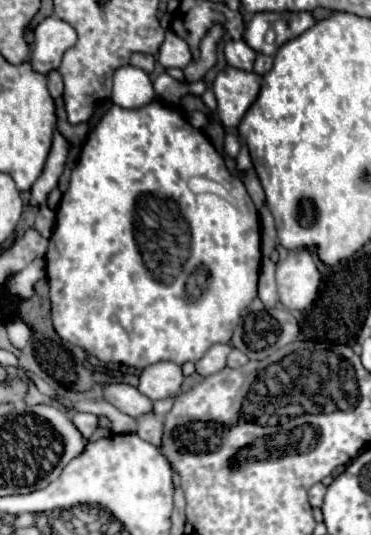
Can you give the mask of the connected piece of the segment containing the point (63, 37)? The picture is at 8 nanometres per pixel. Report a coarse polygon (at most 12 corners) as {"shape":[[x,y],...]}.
{"shape":[[48,16],[34,30],[30,64],[48,74],[76,44],[76,30]]}

